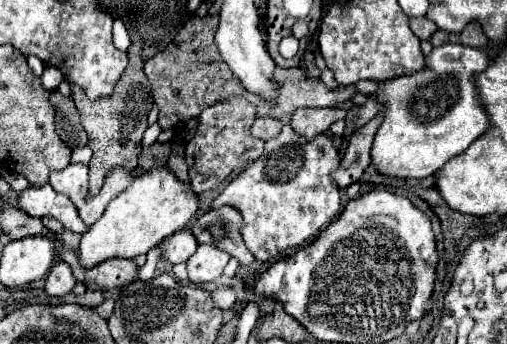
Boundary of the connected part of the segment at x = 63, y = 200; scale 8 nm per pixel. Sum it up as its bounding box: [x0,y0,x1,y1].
[17,183,87,233]

